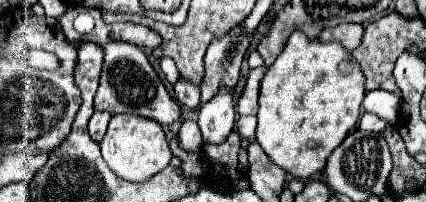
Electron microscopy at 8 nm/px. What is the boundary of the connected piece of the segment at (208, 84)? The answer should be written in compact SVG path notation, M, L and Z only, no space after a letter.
M241 26L231 28L231 32L217 38L215 42L211 42L211 46L207 48L207 54L205 54L205 80L201 84L201 104L207 104L221 88L233 90L237 86L241 60L243 60L245 52L247 52L249 44L251 44L251 34L247 36Z

